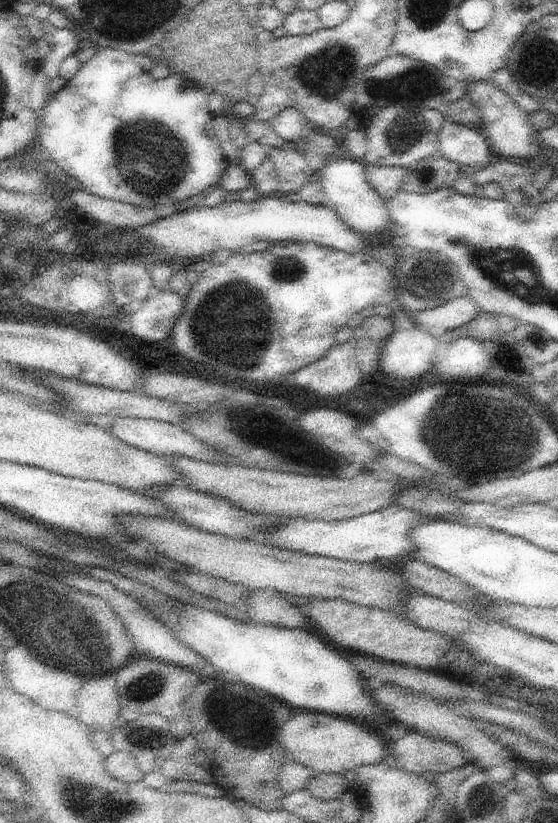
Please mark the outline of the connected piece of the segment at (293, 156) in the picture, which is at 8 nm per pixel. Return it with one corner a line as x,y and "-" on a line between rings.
289,142
289,146
281,150
267,148
267,158
271,158
273,168
277,172
277,182
279,182
277,194
299,192
315,174
305,162
305,156
293,146
293,142

